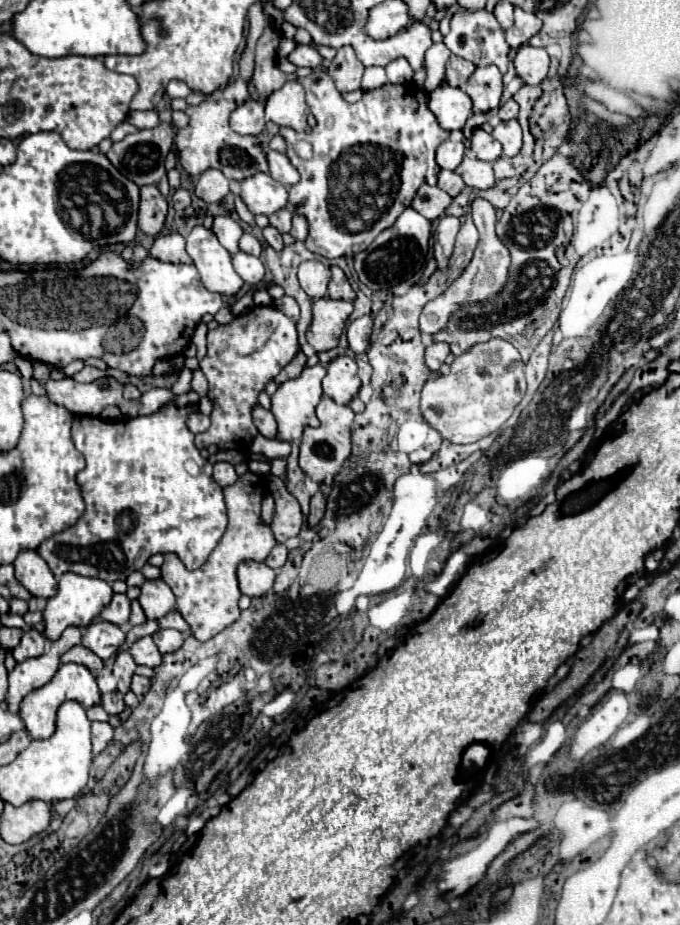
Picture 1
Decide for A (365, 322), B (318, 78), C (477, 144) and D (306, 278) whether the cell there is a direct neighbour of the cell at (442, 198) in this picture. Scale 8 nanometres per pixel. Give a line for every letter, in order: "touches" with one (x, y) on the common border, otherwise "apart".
A: apart
B: touches (418, 188)
C: apart
D: apart

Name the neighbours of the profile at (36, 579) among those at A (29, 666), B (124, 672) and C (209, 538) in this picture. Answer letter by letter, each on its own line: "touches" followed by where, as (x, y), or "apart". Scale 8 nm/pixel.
A: apart
B: apart
C: touches (46, 564)

